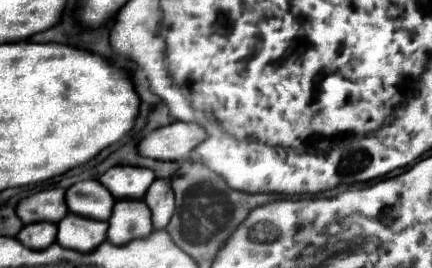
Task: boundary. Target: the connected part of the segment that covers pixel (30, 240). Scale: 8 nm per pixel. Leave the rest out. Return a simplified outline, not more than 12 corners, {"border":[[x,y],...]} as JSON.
{"border":[[48,222],[24,226],[16,236],[32,250],[56,242],[56,226]]}

